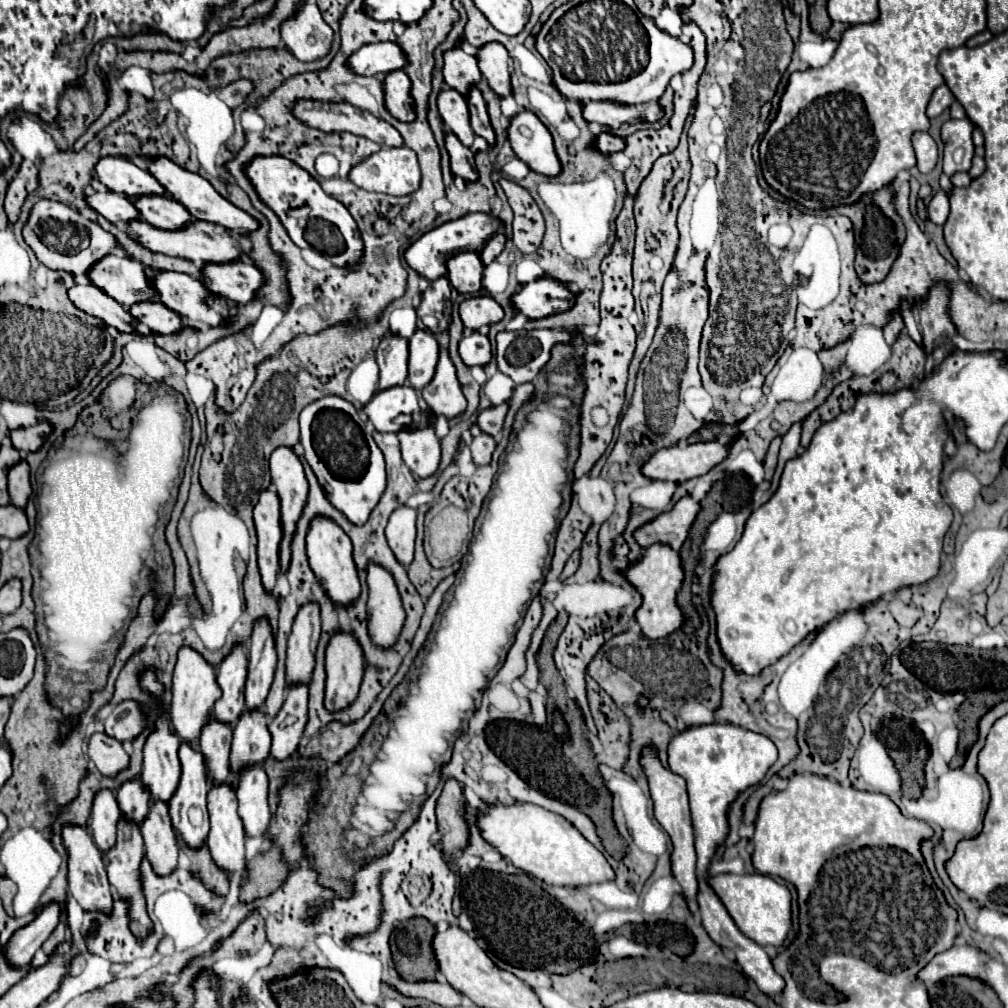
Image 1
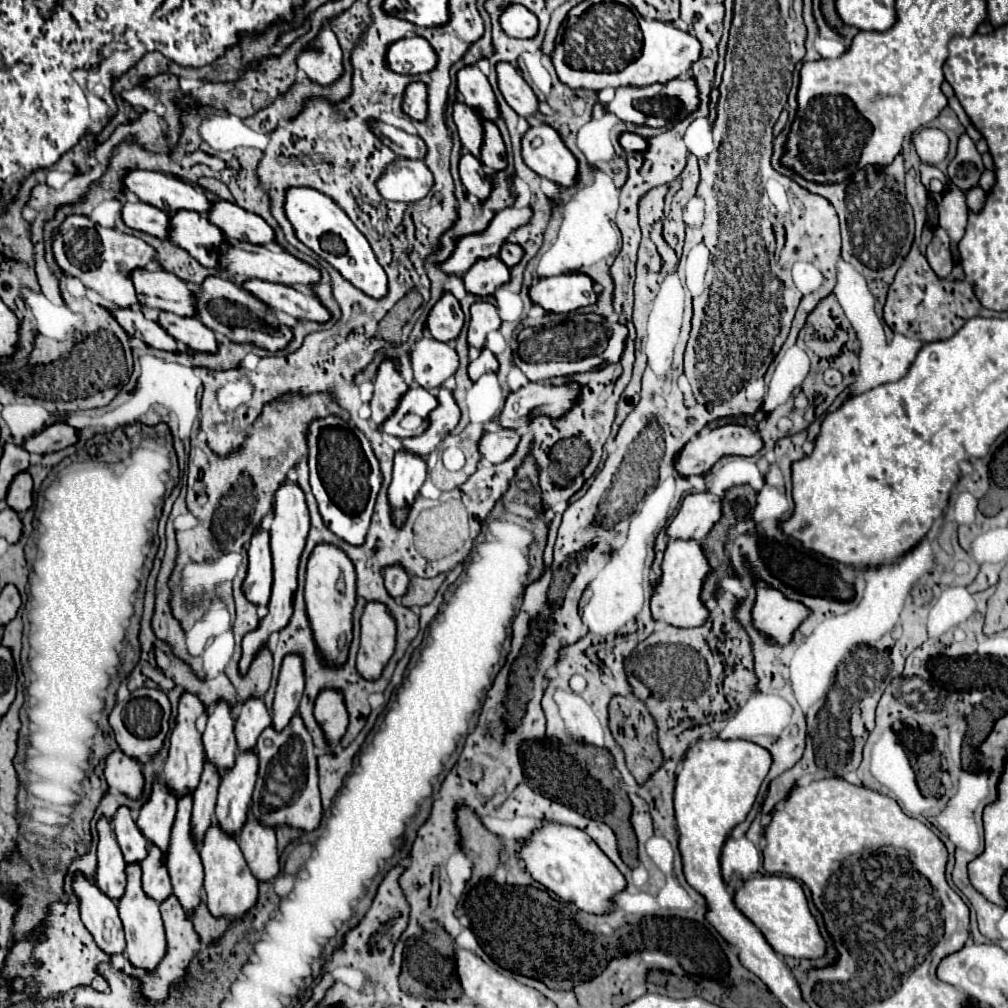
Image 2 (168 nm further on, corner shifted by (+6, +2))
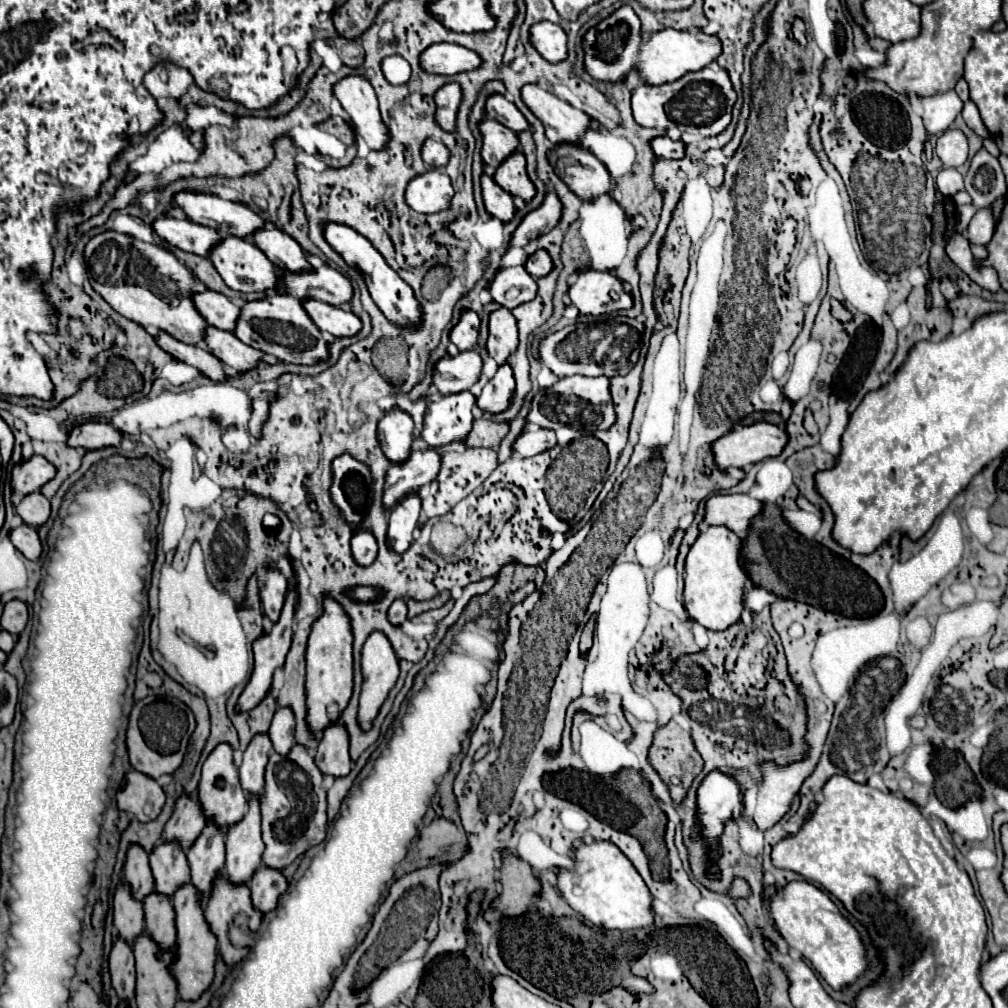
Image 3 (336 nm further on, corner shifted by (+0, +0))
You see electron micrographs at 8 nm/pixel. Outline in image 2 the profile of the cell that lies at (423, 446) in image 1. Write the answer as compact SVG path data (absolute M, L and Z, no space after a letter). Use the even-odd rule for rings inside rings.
M400 450L394 458L394 474L392 484L388 488L388 504L392 506L392 520L396 528L404 526L406 516L424 480L426 480L426 460L406 450Z

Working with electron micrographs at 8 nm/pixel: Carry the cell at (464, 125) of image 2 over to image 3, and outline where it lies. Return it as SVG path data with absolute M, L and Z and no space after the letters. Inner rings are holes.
M484 118L478 124L478 130L482 134L482 160L486 166L496 168L504 158L508 158L518 148L516 132L502 126L496 120Z

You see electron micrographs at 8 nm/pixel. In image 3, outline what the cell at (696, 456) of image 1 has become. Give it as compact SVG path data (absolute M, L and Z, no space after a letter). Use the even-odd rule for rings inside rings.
M756 422L752 426L736 428L718 438L712 444L712 458L714 464L722 470L730 466L742 468L746 464L756 464L764 458L778 456L786 442L788 436L784 428L768 422Z

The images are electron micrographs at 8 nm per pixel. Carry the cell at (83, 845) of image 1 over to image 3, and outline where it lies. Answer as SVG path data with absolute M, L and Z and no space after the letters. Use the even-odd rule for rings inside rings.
M114 940L112 950L110 950L110 958L108 958L108 966L110 966L110 976L112 976L112 986L118 994L118 998L134 998L134 954L132 948L128 948L128 944L124 944L124 940Z

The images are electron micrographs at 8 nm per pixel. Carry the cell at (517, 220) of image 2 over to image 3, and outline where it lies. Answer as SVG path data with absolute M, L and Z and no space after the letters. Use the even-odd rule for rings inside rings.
M548 190L542 204L536 210L528 212L520 220L518 228L514 230L514 234L510 238L510 248L526 246L530 240L550 232L556 226L558 218L560 218L560 210L562 210L562 204L560 204L558 196L552 190Z

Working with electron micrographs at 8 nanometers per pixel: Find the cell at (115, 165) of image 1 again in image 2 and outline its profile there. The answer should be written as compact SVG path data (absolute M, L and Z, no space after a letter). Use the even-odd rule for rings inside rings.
M132 170L128 172L126 176L126 188L132 190L142 202L158 208L158 210L172 210L168 214L174 214L178 210L194 210L198 214L208 214L212 210L212 200L206 196L204 190L198 190L190 184L184 184L182 180L178 178L170 178L166 174L160 174L160 172L146 172L146 170Z

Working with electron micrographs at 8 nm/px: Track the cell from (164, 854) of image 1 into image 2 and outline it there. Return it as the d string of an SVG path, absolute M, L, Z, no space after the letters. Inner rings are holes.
M148 850L148 858L140 862L140 868L144 894L158 904L164 902L172 894L172 886L170 876L166 874L166 864L162 862L162 854L158 854L158 850Z

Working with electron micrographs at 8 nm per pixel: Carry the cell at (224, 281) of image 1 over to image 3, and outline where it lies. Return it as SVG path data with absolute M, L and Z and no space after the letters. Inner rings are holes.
M304 300L302 302L304 310L308 312L308 316L312 318L312 322L322 330L322 332L330 332L332 336L352 336L360 330L362 322L348 310L324 304L320 300Z

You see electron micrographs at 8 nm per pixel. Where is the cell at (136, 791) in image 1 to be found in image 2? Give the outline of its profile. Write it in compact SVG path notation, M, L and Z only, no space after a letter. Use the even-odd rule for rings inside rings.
M124 806L118 808L118 812L114 816L114 832L116 832L118 846L124 854L126 864L140 864L148 854L146 838L142 838L142 834L138 834L136 820L134 820L132 812Z

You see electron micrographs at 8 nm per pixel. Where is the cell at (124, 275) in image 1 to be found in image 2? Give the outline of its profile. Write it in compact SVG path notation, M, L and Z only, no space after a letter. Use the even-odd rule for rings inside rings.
M138 270L134 274L134 286L142 294L146 308L160 308L178 316L196 316L196 294L184 280L170 272Z

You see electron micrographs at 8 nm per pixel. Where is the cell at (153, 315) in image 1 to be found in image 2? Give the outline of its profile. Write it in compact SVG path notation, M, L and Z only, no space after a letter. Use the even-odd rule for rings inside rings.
M162 312L158 324L162 324L162 328L174 336L178 342L182 342L186 348L194 350L194 352L208 352L214 354L218 352L218 338L216 334L206 328L198 318L182 318L170 312Z

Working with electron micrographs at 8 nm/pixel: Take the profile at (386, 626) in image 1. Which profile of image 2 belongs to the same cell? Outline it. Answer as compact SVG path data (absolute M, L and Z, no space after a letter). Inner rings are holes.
M368 602L362 614L362 640L356 668L362 678L378 680L394 654L396 626L390 612L380 602Z

